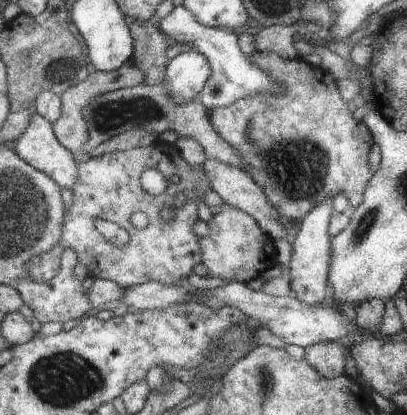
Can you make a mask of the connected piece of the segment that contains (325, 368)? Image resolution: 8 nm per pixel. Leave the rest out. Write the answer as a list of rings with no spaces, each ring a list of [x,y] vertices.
[[[339,340],[336,342],[318,343],[305,348],[305,359],[325,379],[333,379],[344,375],[346,345]]]

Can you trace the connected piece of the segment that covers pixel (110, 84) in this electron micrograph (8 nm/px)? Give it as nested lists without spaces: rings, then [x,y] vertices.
[[[134,62],[128,63],[112,72],[93,71],[88,74],[81,83],[70,87],[66,92],[61,94],[61,115],[52,124],[57,141],[71,153],[82,149],[82,145],[88,140],[87,121],[83,118],[85,106],[89,105],[92,99],[101,94],[139,85],[144,79],[144,71],[138,68]]]

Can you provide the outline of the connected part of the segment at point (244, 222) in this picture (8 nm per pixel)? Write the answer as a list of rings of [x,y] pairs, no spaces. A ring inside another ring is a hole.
[[[226,205],[218,207],[210,222],[210,236],[199,238],[204,266],[210,276],[220,277],[228,282],[244,283],[261,276],[267,269],[278,264],[273,239],[258,223],[243,210]]]

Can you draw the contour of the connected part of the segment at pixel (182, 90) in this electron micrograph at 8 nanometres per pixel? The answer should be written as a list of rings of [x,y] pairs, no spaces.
[[[193,48],[168,61],[162,83],[175,101],[189,101],[199,96],[210,75],[207,58]]]

